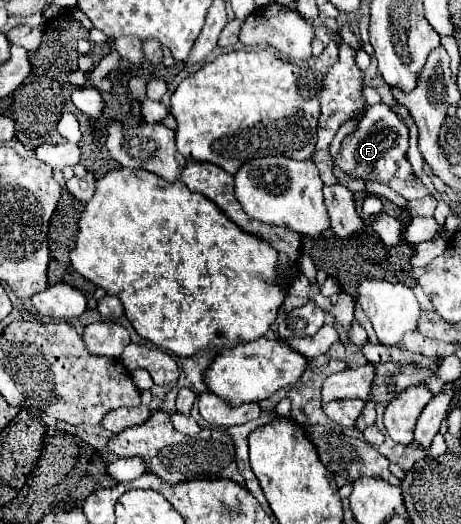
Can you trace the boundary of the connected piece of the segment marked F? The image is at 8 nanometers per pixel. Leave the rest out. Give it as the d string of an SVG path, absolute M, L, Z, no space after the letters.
M386 104L368 106L360 124L344 138L340 154L334 160L334 168L362 180L376 182L388 182L392 178L414 180L416 174L412 172L412 164L406 158L406 150L410 144L408 140L410 140L408 126L404 120L396 116L392 108L388 108Z

